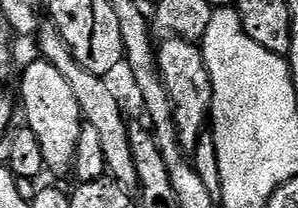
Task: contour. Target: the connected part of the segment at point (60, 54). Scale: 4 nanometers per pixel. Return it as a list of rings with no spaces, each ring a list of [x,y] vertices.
[[[51,20],[39,23],[34,40],[38,42],[41,59],[50,62],[58,70],[58,74],[61,74],[62,78],[69,83],[74,98],[78,101],[83,121],[97,128],[97,133],[101,137],[102,150],[105,151],[107,173],[125,191],[135,191],[138,186],[137,168],[134,166],[133,152],[130,150],[129,125],[124,122],[126,116],[113,99],[113,95],[109,93],[103,77],[91,75],[84,67],[78,66],[77,60],[66,46],[61,32],[57,30],[56,24]]]

